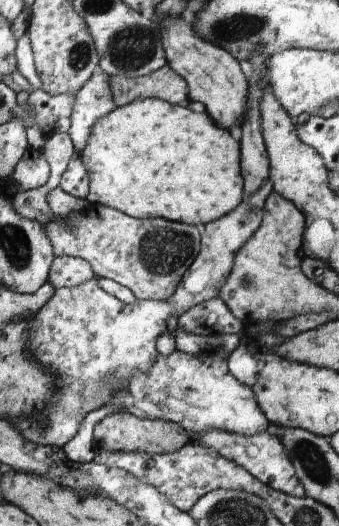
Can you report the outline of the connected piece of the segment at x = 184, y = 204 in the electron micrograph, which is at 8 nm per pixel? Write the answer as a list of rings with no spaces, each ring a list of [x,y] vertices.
[[[146,98],[144,100],[134,101],[130,105],[117,107],[114,111],[98,121],[95,126],[95,132],[87,148],[80,155],[82,161],[90,172],[90,185],[87,200],[91,204],[100,204],[123,211],[126,215],[131,215],[136,219],[164,218],[172,222],[186,222],[188,225],[197,226],[198,224],[208,224],[214,222],[222,216],[226,216],[232,210],[236,209],[243,200],[244,180],[241,172],[241,149],[229,130],[217,126],[210,116],[204,113],[192,112],[190,108],[182,105],[172,105],[163,99]]]

